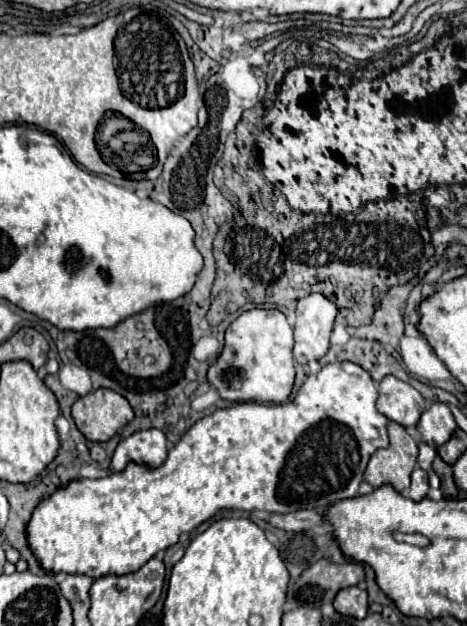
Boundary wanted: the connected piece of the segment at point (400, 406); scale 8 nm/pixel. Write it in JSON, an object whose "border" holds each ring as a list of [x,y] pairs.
{"border":[[[385,376],[381,380],[377,410],[389,420],[405,428],[415,426],[415,422],[419,420],[419,414],[425,408],[427,408],[425,398],[411,384],[395,376]]]}

